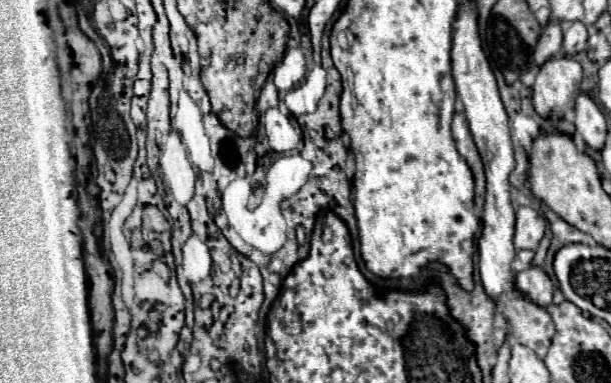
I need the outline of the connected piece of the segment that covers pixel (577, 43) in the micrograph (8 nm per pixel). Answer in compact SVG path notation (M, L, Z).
M569 23L563 27L563 53L573 57L587 47L587 27L583 23Z

